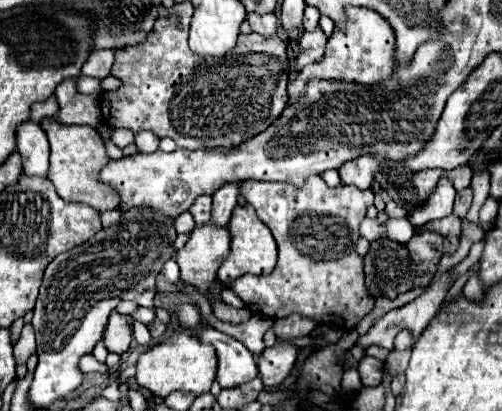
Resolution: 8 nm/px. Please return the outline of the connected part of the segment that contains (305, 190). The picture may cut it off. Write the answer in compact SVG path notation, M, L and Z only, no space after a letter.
M309 176L307 180L305 180L305 184L301 186L301 188L297 188L297 186L293 186L293 184L289 184L289 182L263 182L263 180L245 180L243 184L241 184L241 194L245 196L245 200L255 208L255 212L257 212L257 216L269 226L269 230L271 230L271 234L275 236L275 242L277 242L277 246L279 246L279 260L277 260L277 266L275 266L275 270L271 272L271 274L267 274L267 276L255 276L255 274L243 274L243 276L239 276L235 282L233 282L233 292L245 302L245 306L253 312L253 314L263 314L263 316L267 316L267 318L273 318L273 320L277 320L277 318L285 318L285 316L289 316L289 314L303 314L305 318L309 318L309 320L313 320L315 324L327 324L327 322L333 322L333 320L341 320L341 322L359 322L365 314L369 314L371 312L371 308L373 308L373 298L369 298L369 294L365 294L365 274L363 274L363 258L361 256L357 256L355 254L355 248L353 248L353 240L357 242L357 238L359 238L359 230L357 230L357 226L359 226L359 222L365 218L365 212L367 212L367 208L373 204L373 192L371 190L359 190L357 186L347 186L347 184L339 184L337 188L329 188L323 180L321 180L321 176Z

